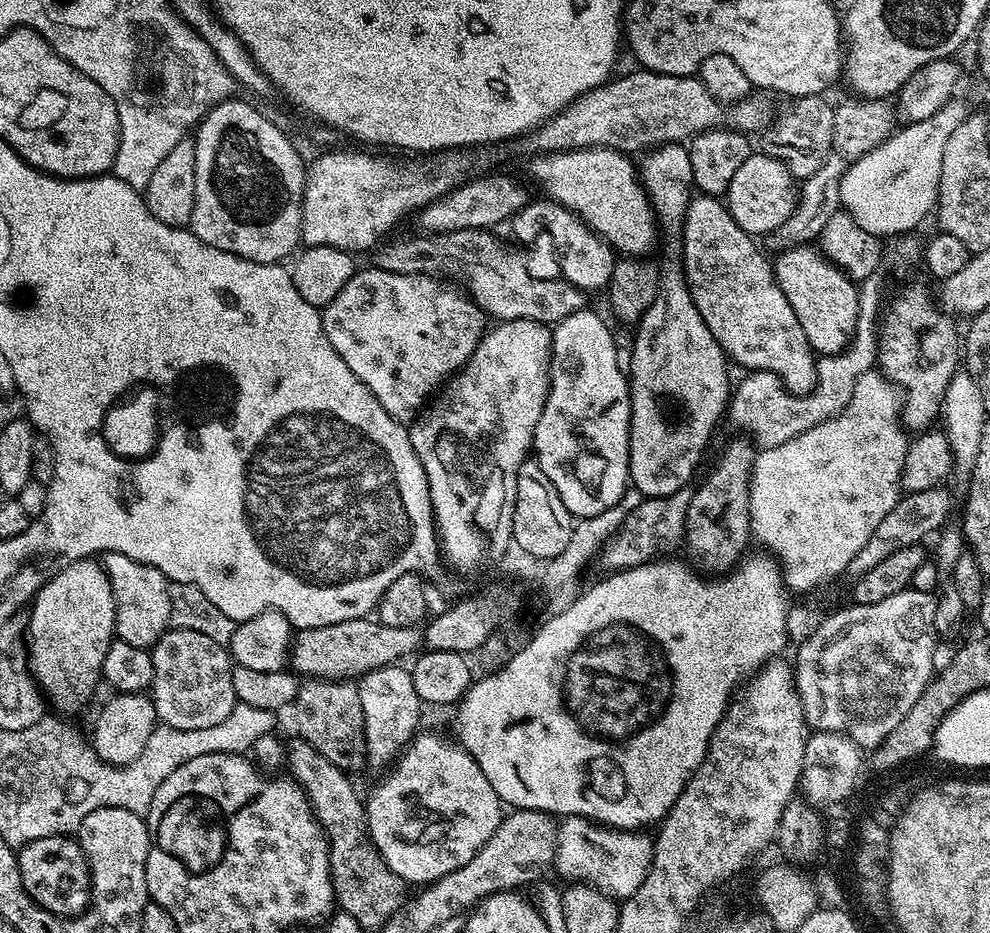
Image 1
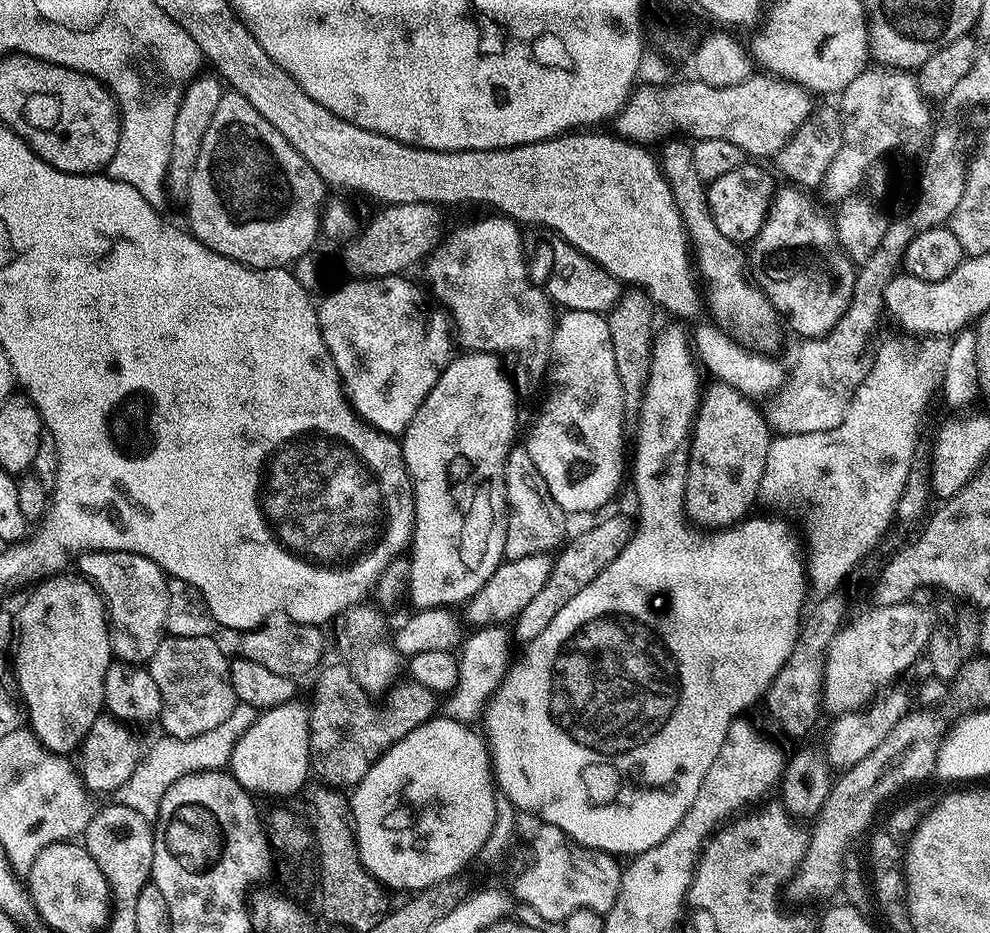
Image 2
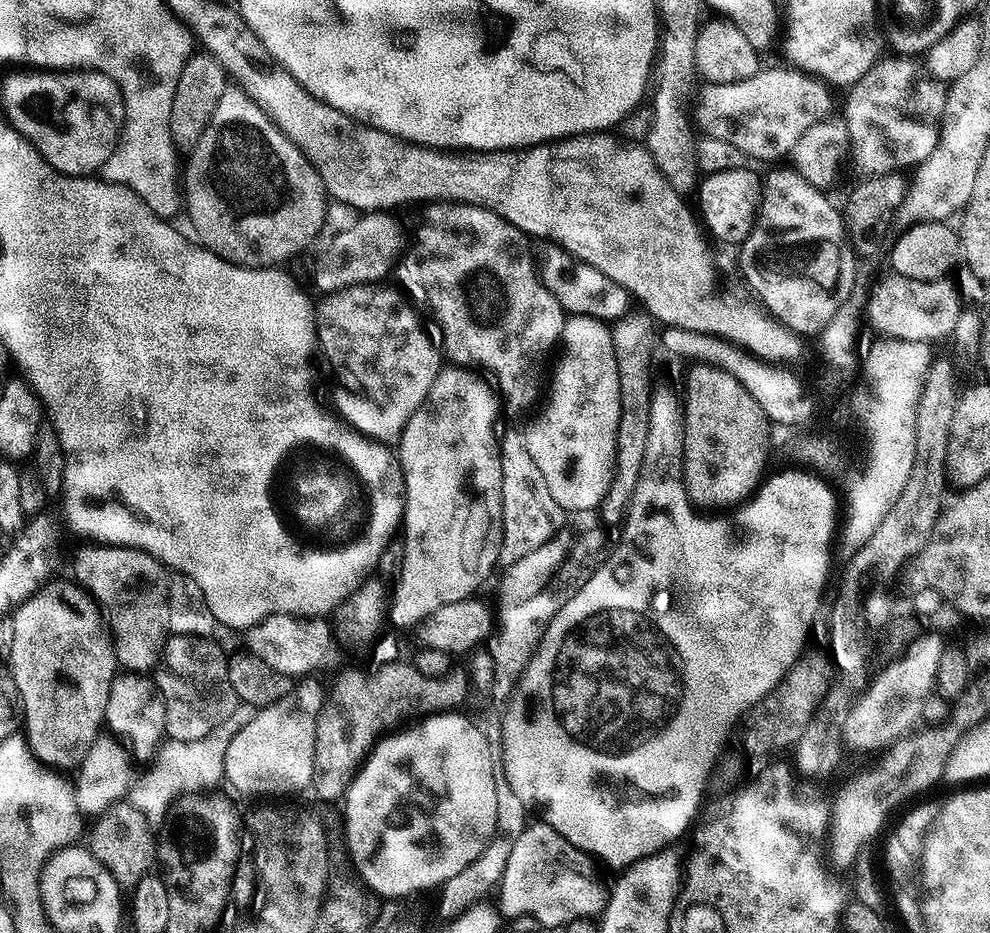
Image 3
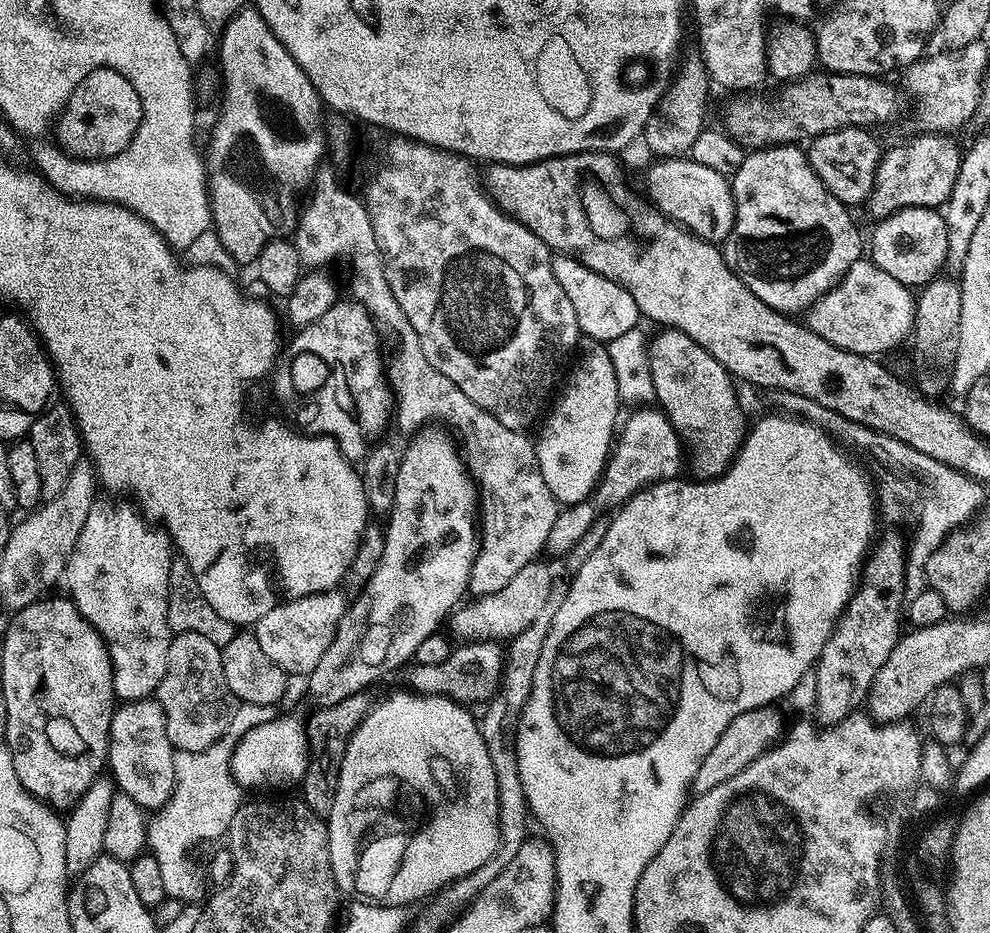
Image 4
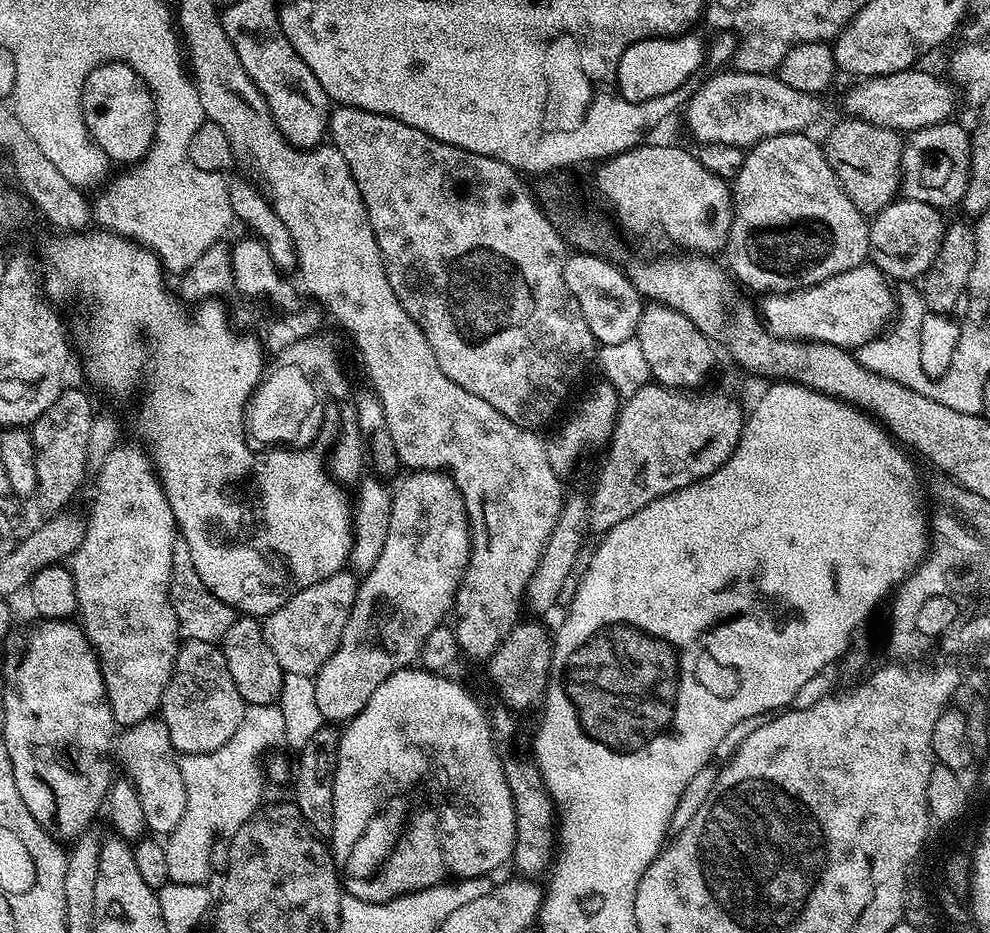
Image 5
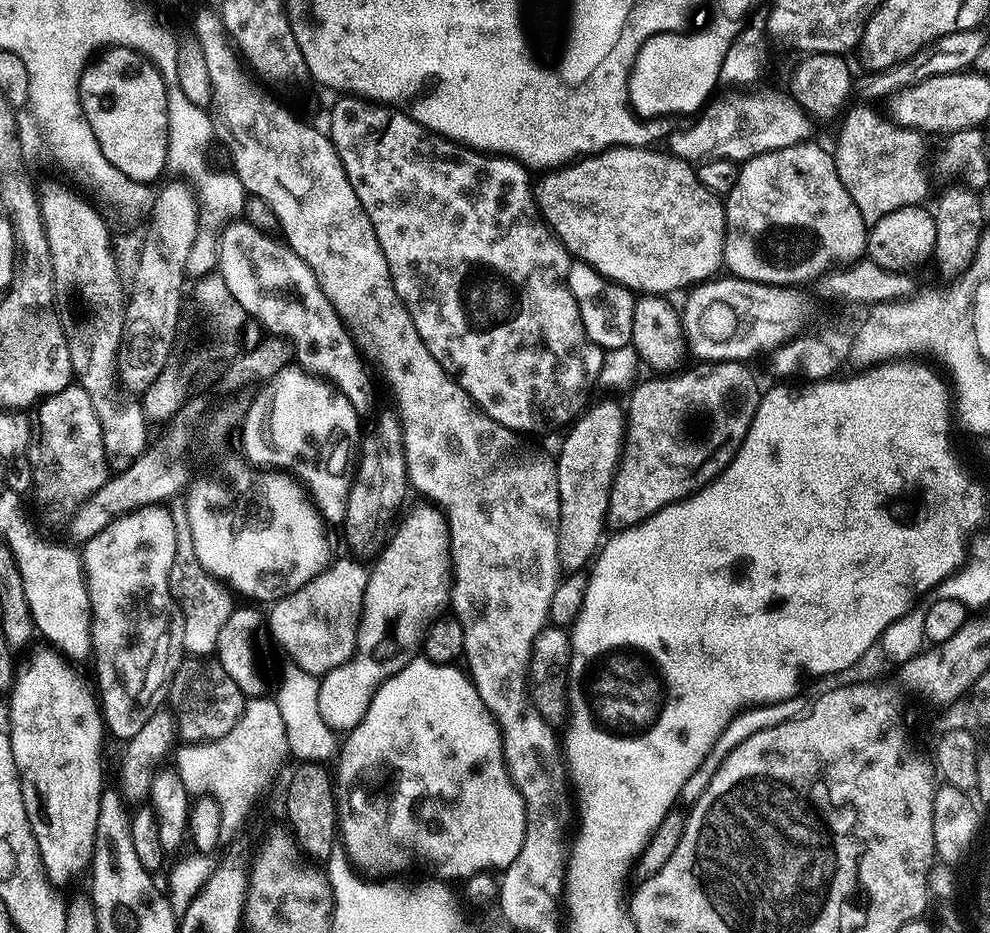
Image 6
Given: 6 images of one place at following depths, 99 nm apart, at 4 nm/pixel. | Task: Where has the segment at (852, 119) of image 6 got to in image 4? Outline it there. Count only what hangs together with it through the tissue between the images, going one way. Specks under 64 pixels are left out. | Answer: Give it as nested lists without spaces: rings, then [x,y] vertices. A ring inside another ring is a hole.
[[[843,128],[813,136],[807,145],[808,161],[814,174],[818,174],[826,190],[830,190],[830,194],[834,194],[834,198],[846,206],[863,205],[872,192],[876,168],[882,155],[882,147],[872,134],[867,128]]]

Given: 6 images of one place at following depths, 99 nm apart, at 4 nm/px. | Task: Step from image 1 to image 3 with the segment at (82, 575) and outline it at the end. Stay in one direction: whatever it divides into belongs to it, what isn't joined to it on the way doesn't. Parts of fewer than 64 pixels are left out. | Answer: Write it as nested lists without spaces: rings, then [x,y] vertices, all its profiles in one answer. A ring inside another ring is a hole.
[[[53,578],[40,585],[33,596],[28,596],[11,613],[12,641],[8,644],[8,668],[12,671],[12,684],[20,695],[18,708],[24,711],[23,735],[29,753],[41,765],[52,770],[79,769],[86,750],[94,746],[105,727],[106,702],[110,698],[110,686],[118,675],[116,655],[112,649],[112,637],[100,614],[95,600],[71,579]]]

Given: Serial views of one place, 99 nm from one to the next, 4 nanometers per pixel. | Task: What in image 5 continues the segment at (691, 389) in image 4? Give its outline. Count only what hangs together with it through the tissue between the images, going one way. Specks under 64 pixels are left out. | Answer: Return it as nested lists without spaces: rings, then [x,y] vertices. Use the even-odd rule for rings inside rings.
[[[652,302],[645,307],[634,338],[642,348],[651,379],[663,388],[696,390],[712,372],[712,363],[716,356],[712,353],[711,342],[708,341],[711,339],[685,315],[673,308],[667,308],[665,304]]]

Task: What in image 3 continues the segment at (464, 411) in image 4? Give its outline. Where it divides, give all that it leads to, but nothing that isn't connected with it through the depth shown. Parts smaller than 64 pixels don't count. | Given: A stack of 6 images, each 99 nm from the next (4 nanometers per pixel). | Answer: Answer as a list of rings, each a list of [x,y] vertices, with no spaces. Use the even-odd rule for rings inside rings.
[[[519,431],[508,432],[504,441],[499,441],[500,457],[500,541],[498,560],[507,566],[518,562],[518,558],[526,558],[530,550],[538,550],[542,542],[546,542],[558,530],[559,522],[566,516],[565,509],[560,508],[550,498],[550,489],[546,487],[546,478],[538,471],[534,458],[530,458],[530,450],[526,450],[526,442]]]

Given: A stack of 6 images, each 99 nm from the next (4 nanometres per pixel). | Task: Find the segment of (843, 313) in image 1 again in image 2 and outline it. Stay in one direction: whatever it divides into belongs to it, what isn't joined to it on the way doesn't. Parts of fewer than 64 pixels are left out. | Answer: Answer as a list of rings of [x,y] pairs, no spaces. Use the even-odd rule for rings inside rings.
[[[784,186],[775,193],[772,207],[764,228],[757,234],[750,248],[750,264],[754,269],[755,283],[768,296],[768,301],[781,317],[788,316],[788,324],[800,338],[819,338],[827,336],[832,327],[840,321],[842,314],[850,306],[857,269],[844,249],[836,242],[836,229],[833,221],[819,216],[808,205],[805,193],[796,186]]]

